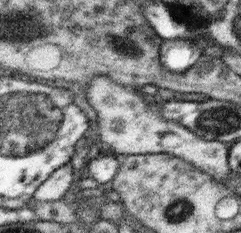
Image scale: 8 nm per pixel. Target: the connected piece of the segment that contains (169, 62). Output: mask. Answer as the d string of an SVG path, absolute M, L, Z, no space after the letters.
M165 40L161 46L161 61L170 71L189 70L199 58L202 50L191 40Z

